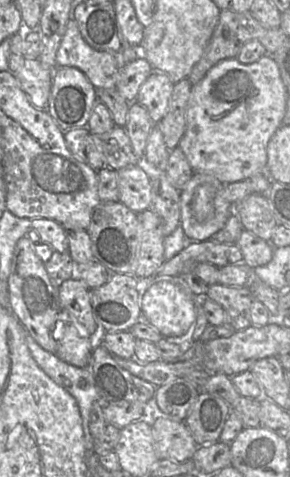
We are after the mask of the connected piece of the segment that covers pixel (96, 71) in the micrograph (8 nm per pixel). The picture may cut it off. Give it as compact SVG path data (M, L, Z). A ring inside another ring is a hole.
M70 19L66 25L65 33L63 34L60 46L56 54L56 66L68 66L79 69L85 74L85 76L97 90L103 88L113 88L121 69L115 54L110 54L105 51L98 51L92 48L83 39L74 19Z

